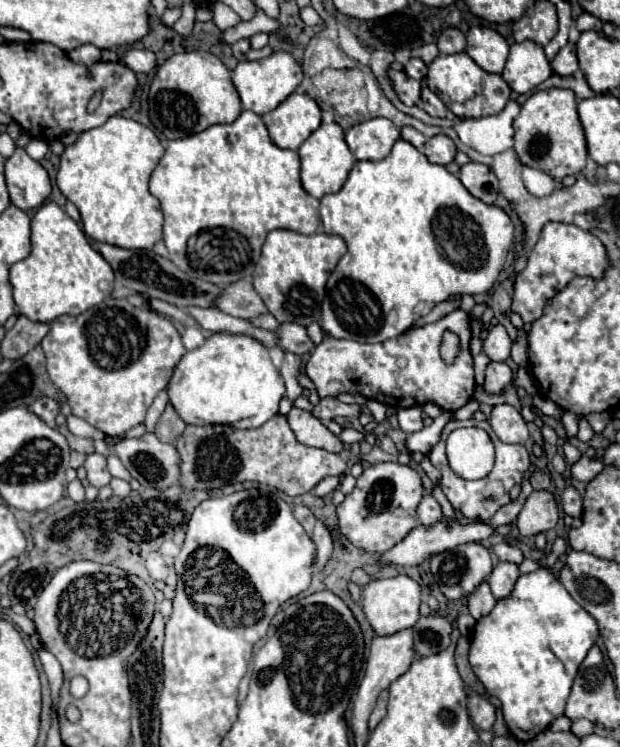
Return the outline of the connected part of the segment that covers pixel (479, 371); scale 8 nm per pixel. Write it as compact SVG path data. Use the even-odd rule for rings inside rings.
M478 354L478 356L474 356L474 372L476 372L476 378L478 378L478 384L482 384L482 380L480 378L484 378L484 370L486 370L486 366L490 364L490 358L486 356L486 354Z

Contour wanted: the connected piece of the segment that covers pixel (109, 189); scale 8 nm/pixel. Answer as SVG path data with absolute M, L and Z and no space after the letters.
M124 116L108 118L106 124L86 130L84 134L78 136L78 140L72 146L66 146L64 154L60 156L56 182L62 194L76 204L88 238L130 250L150 250L156 242L162 240L164 218L160 212L160 202L148 190L150 174L154 172L162 156L164 156L164 146L160 144L158 136L148 126Z

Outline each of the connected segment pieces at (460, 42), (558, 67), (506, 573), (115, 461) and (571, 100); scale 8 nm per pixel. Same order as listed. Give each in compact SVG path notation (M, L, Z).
M448 28L440 34L438 38L438 48L440 54L456 54L456 52L464 52L466 48L466 38L460 30L456 28Z
M568 42L552 60L552 72L558 76L572 76L578 70L578 62L576 62L576 46L572 42Z
M498 562L490 574L490 588L492 588L492 594L496 600L502 600L502 598L508 598L512 594L512 588L518 580L520 572L518 572L518 566L516 564L508 564L508 562Z
M110 454L110 456L108 456L108 470L110 470L112 476L130 482L130 474L128 474L128 470L122 466L122 462L120 462L120 458L118 458L116 454Z
M550 88L534 92L514 122L514 150L524 166L540 168L556 180L578 174L586 166L586 138L576 112L576 96L572 90Z

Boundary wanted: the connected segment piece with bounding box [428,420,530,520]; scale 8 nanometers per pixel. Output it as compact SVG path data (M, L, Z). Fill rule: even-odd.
M456 420L456 422L448 422L446 428L444 428L444 432L442 432L440 442L432 448L432 452L428 454L428 458L430 458L430 462L442 472L440 488L442 488L442 492L446 494L446 498L450 500L450 504L454 506L454 510L458 510L458 512L464 514L466 518L480 518L480 520L488 520L498 508L502 508L504 504L510 502L510 488L512 488L514 484L520 484L520 482L522 482L522 474L524 474L524 472L528 470L528 466L530 466L530 454L528 454L528 450L526 450L522 444L516 444L516 446L502 444L502 442L496 438L496 434L494 434L494 430L492 430L492 426L490 426L488 422L476 422L476 420L466 420L466 422L458 422L458 420ZM464 426L484 428L484 430L490 434L490 438L492 438L492 442L494 442L494 446L496 446L496 462L494 462L494 468L492 468L492 472L490 472L484 480L464 480L462 476L456 476L456 474L452 472L452 468L448 466L448 458L446 458L446 438L448 438L448 434L450 434L452 430L464 428Z

